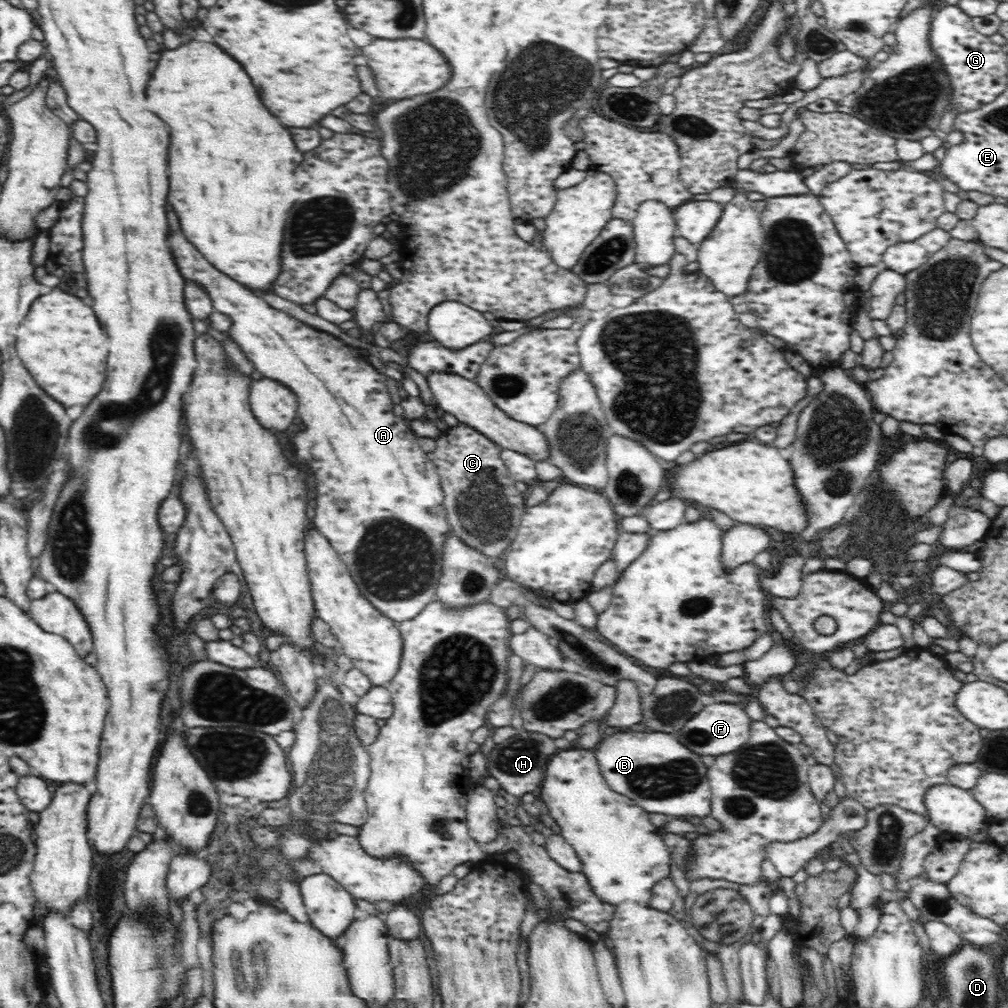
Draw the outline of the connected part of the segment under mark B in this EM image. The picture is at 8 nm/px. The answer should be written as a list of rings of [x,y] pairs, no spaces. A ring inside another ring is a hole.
[[[651,730],[616,733],[605,736],[600,746],[597,746],[594,751],[599,774],[602,774],[607,786],[618,794],[632,798],[644,810],[670,814],[670,816],[702,816],[702,818],[711,814],[711,788],[708,786],[707,766],[704,764],[702,755],[690,752],[690,749],[683,745],[674,734]]]

